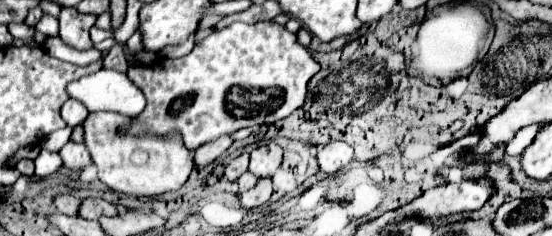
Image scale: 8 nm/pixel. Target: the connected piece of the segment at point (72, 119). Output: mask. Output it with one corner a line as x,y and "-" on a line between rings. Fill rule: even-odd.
68,99
68,101
64,103
64,107
62,107
62,119
64,119
70,127
82,123
86,117
88,117
88,111
86,111
86,107
84,107
82,103
76,103
74,99

